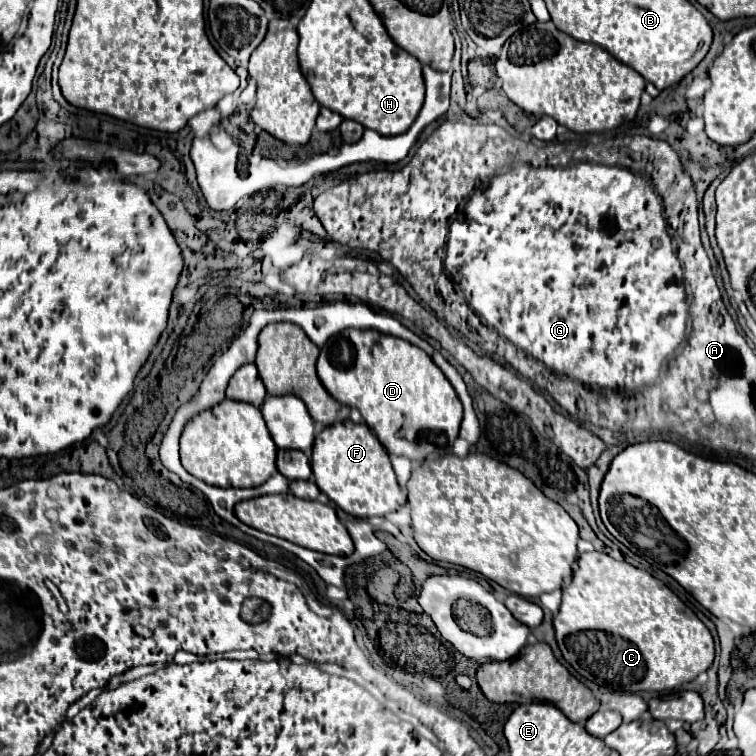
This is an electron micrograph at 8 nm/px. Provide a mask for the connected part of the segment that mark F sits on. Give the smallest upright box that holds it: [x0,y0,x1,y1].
[312,408,406,517]

